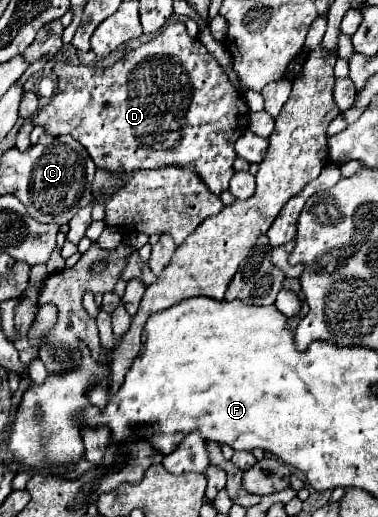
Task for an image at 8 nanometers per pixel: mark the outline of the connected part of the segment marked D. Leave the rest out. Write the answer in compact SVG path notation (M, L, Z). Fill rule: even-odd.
M184 22L166 24L150 42L128 52L110 68L72 66L56 60L52 74L58 78L56 94L50 104L36 112L32 122L44 126L50 136L70 134L88 150L98 168L132 172L134 168L184 164L194 168L214 194L228 190L228 180L234 174L234 142L246 132L250 110L242 92L228 82L220 64L206 52L200 40L186 34Z

